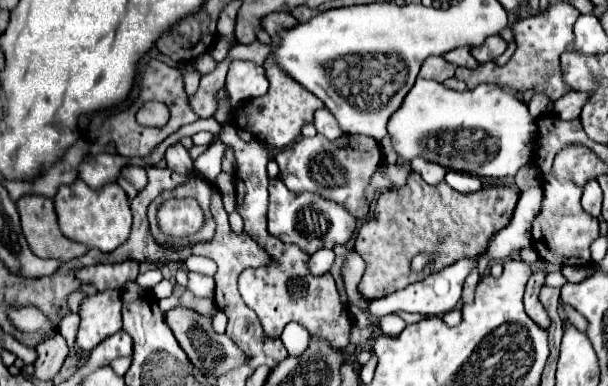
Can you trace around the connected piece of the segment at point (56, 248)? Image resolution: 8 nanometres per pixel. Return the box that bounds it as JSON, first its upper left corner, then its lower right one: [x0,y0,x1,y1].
[16,194,88,262]

